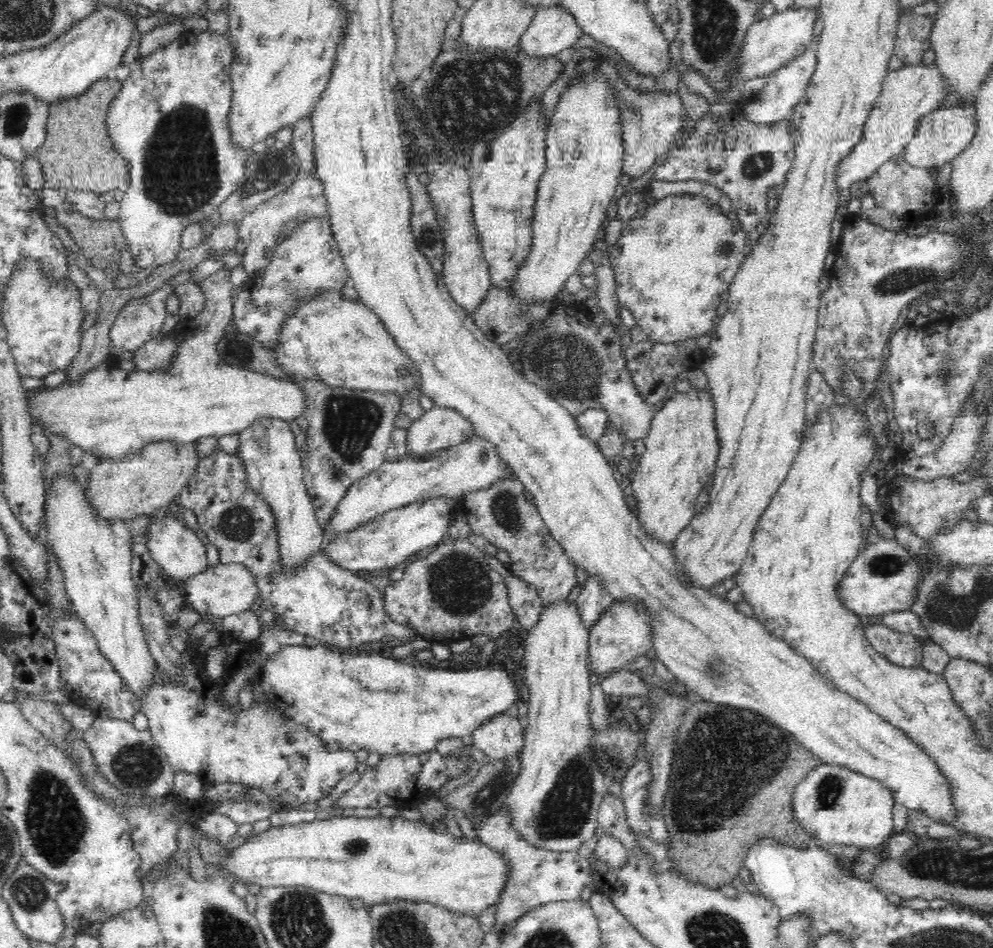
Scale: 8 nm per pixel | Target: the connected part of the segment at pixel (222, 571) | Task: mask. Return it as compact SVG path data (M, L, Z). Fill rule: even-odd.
M235 563L209 565L196 576L176 580L176 589L185 607L192 607L200 616L216 619L250 610L259 596L256 580L250 571L244 565Z

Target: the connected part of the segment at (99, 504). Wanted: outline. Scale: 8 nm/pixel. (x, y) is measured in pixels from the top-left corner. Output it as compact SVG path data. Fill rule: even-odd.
M158 439L143 446L138 452L115 459L101 459L91 468L86 495L92 499L96 513L108 517L130 520L150 515L158 508L166 508L175 496L187 486L198 468L196 441L178 443L176 439Z

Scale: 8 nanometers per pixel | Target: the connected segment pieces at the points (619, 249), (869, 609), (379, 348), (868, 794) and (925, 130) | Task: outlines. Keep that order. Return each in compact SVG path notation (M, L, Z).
M674 193L660 199L652 199L644 214L623 224L618 242L608 247L608 259L613 267L617 299L635 316L638 325L649 339L673 343L692 340L694 337L714 331L719 321L716 313L720 296L729 290L732 279L755 242L742 223L732 220L706 195Z
M874 536L864 552L846 569L842 582L836 589L836 597L846 610L865 617L884 616L888 612L911 610L916 598L916 584L922 578L921 566L911 554L902 548L896 538Z
M326 292L310 302L304 302L294 310L296 316L284 322L280 346L274 350L278 363L284 365L287 377L305 376L324 380L329 386L346 387L356 390L370 390L380 394L395 394L397 398L406 398L410 392L422 394L422 371L408 357L408 353L390 335L382 319L370 310L362 301L354 302L342 292Z
M820 764L796 786L792 794L796 819L811 836L818 835L828 843L846 843L858 847L885 845L894 835L892 808L894 791L880 779L870 778L850 767Z
M950 103L934 113L926 114L918 126L917 136L906 144L904 153L907 162L920 168L941 167L951 163L977 138L977 125L977 108L974 103L968 106Z

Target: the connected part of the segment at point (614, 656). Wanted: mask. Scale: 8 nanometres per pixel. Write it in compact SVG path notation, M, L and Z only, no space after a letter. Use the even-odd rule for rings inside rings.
M615 601L613 608L596 625L590 628L590 659L588 666L592 672L608 676L612 671L626 669L630 662L638 657L645 656L652 648L652 635L646 615L638 615L636 607L630 603Z

